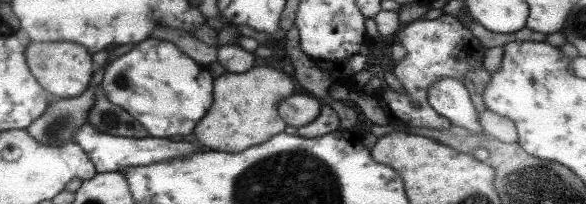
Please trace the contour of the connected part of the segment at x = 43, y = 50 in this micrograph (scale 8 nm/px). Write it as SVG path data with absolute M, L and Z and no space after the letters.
M29 42L25 47L25 61L38 85L53 99L77 97L86 91L91 79L92 60L86 49L70 42Z

